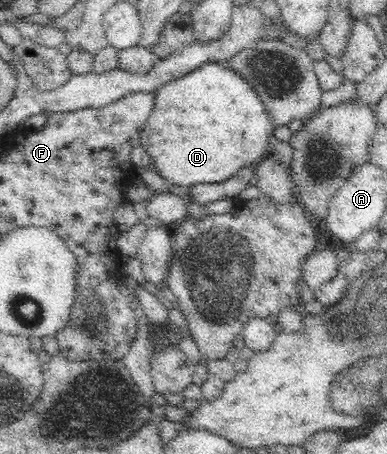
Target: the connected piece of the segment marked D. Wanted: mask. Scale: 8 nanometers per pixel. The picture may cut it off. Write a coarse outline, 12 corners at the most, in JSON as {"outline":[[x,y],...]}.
{"outline":[[218,62],[154,90],[140,145],[172,185],[268,151],[257,93]]}

